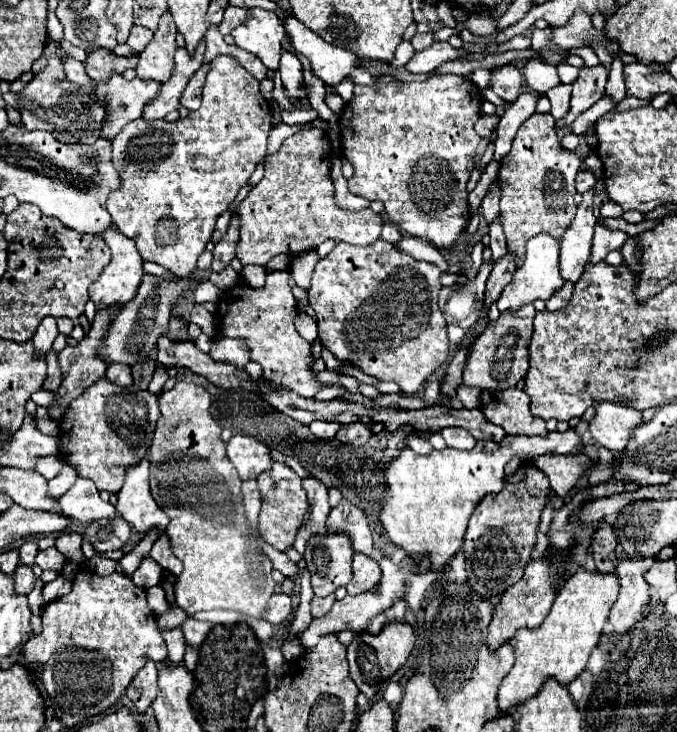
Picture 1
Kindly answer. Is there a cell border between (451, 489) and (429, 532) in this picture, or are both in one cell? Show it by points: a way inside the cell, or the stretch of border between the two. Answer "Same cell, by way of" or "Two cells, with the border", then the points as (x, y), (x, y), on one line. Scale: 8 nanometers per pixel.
Same cell, by way of (428, 532)

